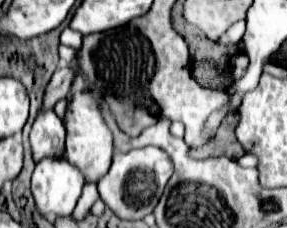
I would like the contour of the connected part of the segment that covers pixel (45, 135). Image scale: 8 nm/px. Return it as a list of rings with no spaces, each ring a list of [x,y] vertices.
[[[53,110],[39,112],[29,138],[35,162],[45,156],[63,156],[65,152],[65,128],[61,118]]]

